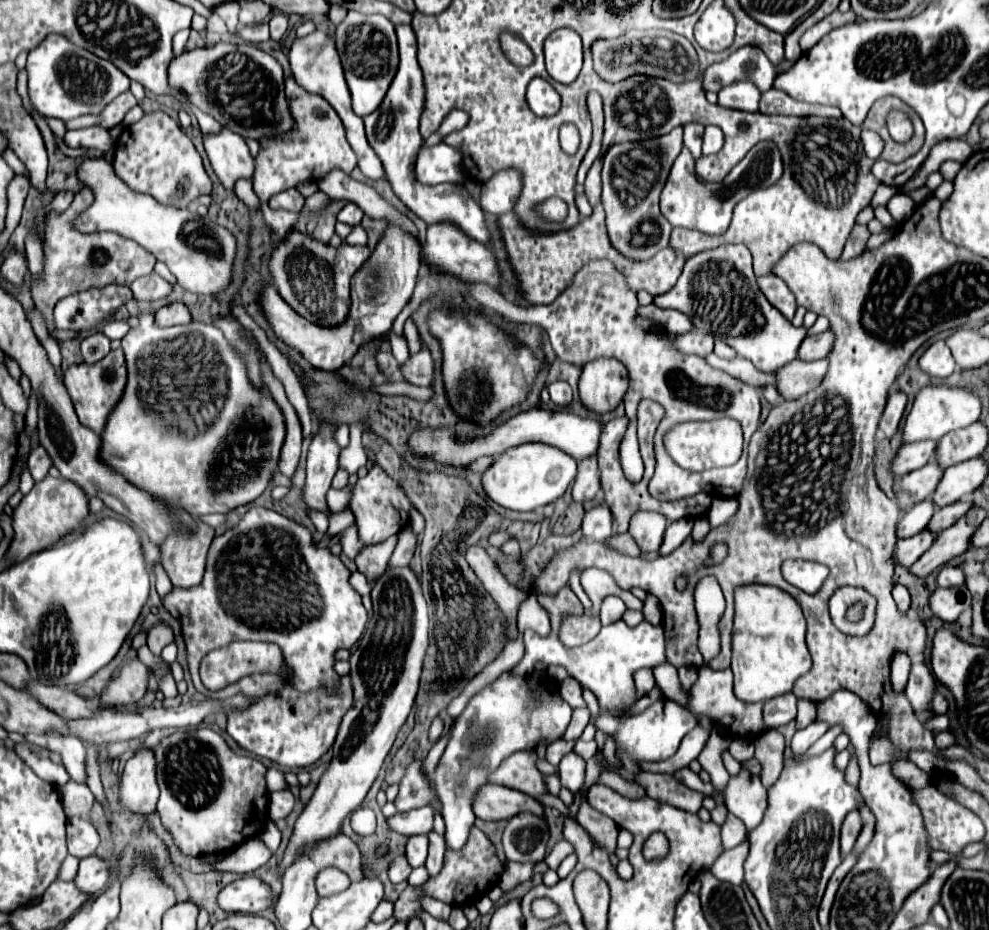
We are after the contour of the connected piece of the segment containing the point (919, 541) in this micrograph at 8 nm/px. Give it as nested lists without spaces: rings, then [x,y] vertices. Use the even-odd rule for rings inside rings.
[[[925,528],[923,532],[911,536],[911,538],[901,538],[897,542],[897,552],[895,552],[895,562],[903,564],[903,566],[911,566],[923,552],[927,552],[927,548],[935,542],[937,534],[931,532],[929,528]]]

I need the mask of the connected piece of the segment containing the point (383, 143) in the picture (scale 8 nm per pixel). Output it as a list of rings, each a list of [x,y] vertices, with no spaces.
[[[397,26],[397,38],[399,38],[399,68],[397,74],[381,102],[381,106],[365,116],[365,132],[371,148],[377,152],[377,156],[383,162],[385,176],[393,186],[393,192],[399,196],[399,200],[421,220],[427,224],[439,224],[439,222],[449,222],[457,226],[465,236],[489,246],[491,232],[485,222],[485,214],[479,204],[465,192],[465,188],[453,188],[453,184],[445,183],[425,188],[423,184],[417,184],[415,180],[415,158],[421,148],[421,134],[419,134],[419,116],[423,108],[423,80],[421,80],[421,68],[417,64],[417,40],[411,30],[411,26]]]

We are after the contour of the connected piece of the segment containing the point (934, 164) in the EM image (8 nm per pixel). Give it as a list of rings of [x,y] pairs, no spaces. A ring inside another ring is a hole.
[[[953,138],[953,140],[943,140],[939,144],[935,144],[927,156],[927,160],[921,164],[921,168],[913,174],[913,178],[901,188],[905,194],[911,194],[913,190],[925,186],[927,176],[933,172],[939,172],[941,164],[945,160],[957,160],[957,162],[965,162],[971,156],[971,146],[961,140],[961,138]]]

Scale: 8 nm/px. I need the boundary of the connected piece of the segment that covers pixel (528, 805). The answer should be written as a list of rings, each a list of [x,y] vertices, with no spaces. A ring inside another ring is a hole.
[[[485,784],[477,790],[475,798],[473,798],[473,812],[477,818],[481,820],[503,820],[503,818],[513,818],[515,814],[519,812],[541,812],[543,816],[543,806],[533,798],[533,796],[527,796],[519,790],[513,790],[513,788],[507,788],[507,786],[497,786],[497,784]]]

